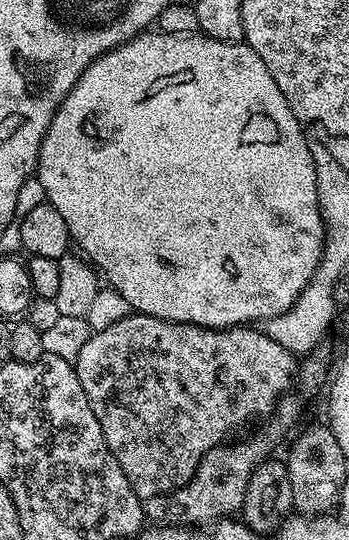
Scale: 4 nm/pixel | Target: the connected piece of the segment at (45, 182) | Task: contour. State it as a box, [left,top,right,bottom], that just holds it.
[35,32,325,330]

